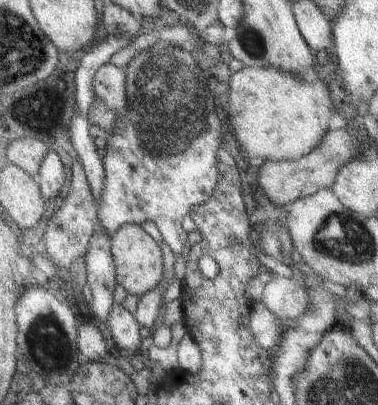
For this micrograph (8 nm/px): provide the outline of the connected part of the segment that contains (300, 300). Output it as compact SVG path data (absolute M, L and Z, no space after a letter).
M275 275L268 282L260 299L281 321L296 319L303 315L310 301L306 287L300 285L295 278Z

